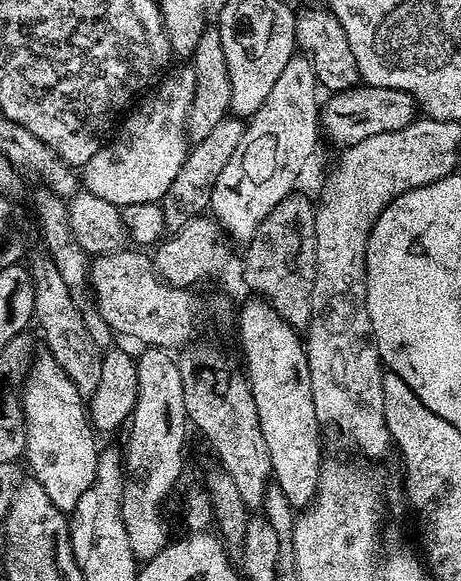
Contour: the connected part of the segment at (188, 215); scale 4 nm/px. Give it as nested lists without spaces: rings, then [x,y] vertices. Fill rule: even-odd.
[[[228,115],[205,139],[188,148],[185,163],[182,164],[181,170],[169,185],[169,191],[159,203],[168,232],[180,230],[193,218],[202,216],[210,208],[212,189],[216,185],[217,177],[225,169],[225,164],[229,163],[229,155],[237,151],[237,143],[241,143],[244,128],[244,122],[240,118]]]

